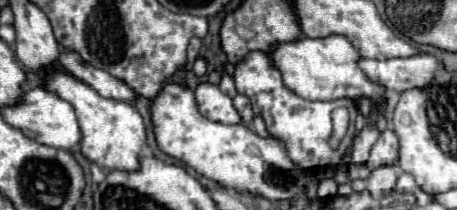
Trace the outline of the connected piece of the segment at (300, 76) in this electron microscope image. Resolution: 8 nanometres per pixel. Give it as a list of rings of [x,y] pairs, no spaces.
[[[331,35],[325,39],[309,39],[303,37],[293,43],[283,43],[271,53],[275,67],[283,75],[285,87],[303,99],[371,99],[375,113],[383,113],[383,105],[387,101],[387,89],[375,81],[371,81],[363,69],[359,69],[361,53],[347,41],[347,37]]]

